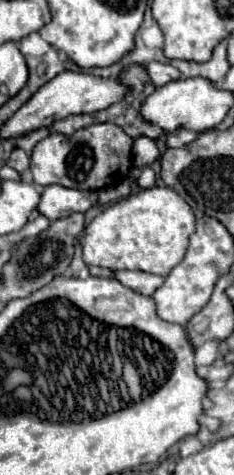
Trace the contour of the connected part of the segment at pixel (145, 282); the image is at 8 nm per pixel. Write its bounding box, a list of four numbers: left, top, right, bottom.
[113,270,163,296]

